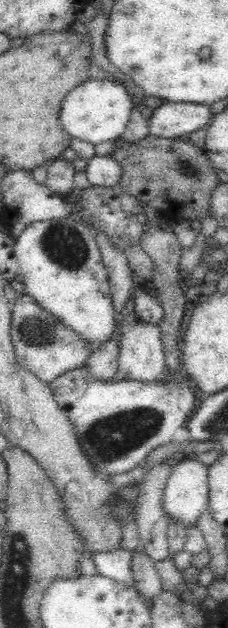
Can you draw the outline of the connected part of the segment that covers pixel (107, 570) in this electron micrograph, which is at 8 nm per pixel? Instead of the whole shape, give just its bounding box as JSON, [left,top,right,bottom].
[90,548,134,588]

